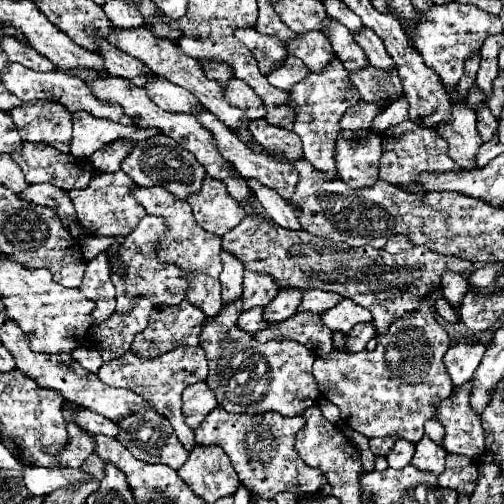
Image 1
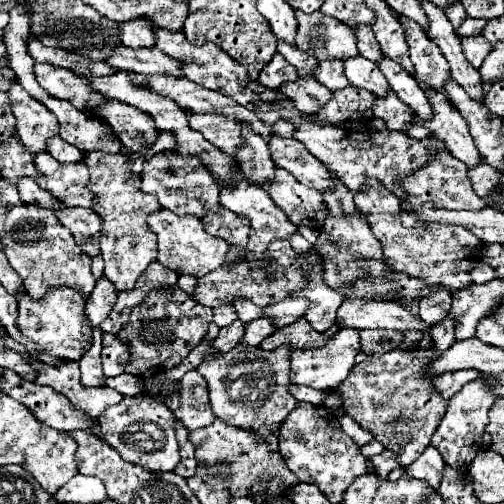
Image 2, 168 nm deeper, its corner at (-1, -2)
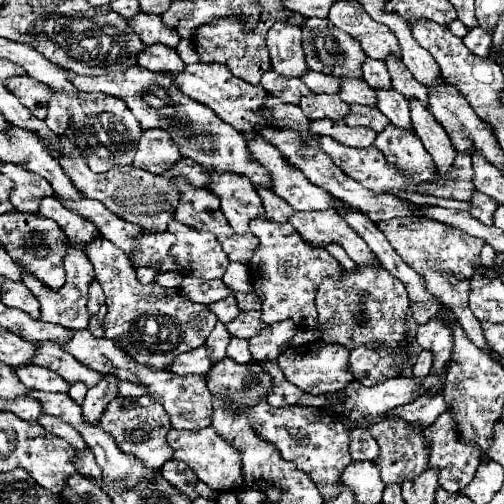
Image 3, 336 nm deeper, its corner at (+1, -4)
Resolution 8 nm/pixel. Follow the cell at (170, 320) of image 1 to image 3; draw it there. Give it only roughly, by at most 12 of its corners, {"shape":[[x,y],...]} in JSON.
{"shape":[[102,235],[84,243],[106,293],[104,337],[166,371],[206,343],[216,315],[142,285]]}

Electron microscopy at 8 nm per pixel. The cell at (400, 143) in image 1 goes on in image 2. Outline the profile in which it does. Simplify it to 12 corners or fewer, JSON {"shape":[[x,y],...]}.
{"shape":[[448,151],[408,175],[404,201],[482,209],[468,167]]}

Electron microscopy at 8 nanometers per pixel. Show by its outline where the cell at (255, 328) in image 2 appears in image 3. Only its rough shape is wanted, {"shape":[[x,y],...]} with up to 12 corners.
{"shape":[[230,339],[226,355],[236,363],[248,363],[248,339]]}

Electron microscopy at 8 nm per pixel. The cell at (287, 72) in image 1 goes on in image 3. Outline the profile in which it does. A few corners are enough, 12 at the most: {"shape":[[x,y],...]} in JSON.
{"shape":[[306,95],[300,109],[308,119],[344,123],[350,111],[338,95]]}

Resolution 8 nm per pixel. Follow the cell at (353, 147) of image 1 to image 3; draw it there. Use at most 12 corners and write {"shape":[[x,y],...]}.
{"shape":[[432,219],[376,225],[490,359],[466,303],[482,239]]}

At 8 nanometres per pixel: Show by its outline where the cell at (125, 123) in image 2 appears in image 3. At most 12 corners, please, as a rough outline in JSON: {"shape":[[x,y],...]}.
{"shape":[[156,127],[142,131],[132,165],[162,173],[180,159]]}

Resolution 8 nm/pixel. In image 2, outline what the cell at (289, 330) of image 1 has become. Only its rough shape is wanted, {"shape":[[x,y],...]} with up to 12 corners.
{"shape":[[300,317],[284,329],[276,329],[260,343],[274,351],[280,345],[314,349],[326,337],[316,333]]}

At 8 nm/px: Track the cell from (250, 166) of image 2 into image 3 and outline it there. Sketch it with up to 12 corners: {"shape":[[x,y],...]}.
{"shape":[[256,187],[266,215],[284,223],[294,209],[274,191]]}

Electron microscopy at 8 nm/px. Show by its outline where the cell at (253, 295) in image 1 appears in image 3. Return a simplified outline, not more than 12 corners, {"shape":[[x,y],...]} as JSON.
{"shape":[[234,295],[210,303],[208,309],[222,323],[238,317]]}

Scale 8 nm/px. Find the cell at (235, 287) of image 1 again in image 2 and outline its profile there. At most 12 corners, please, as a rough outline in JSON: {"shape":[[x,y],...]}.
{"shape":[[232,305],[214,309],[214,323],[228,327],[236,321]]}

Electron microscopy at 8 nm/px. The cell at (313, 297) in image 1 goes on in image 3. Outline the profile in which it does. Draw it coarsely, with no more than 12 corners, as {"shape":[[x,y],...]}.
{"shape":[[242,311],[226,325],[232,337],[252,339],[268,327],[260,311]]}

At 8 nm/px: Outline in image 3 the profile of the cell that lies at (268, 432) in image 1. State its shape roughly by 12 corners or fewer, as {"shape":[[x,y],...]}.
{"shape":[[214,427],[168,433],[174,459],[214,491],[238,491],[242,457]]}

